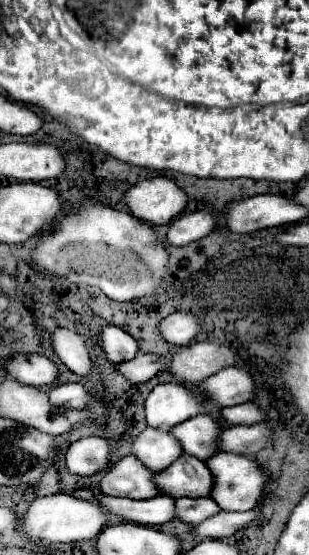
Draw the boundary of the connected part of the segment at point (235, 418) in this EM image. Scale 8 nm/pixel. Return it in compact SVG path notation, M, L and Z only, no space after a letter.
M245 402L245 404L237 404L231 408L223 408L221 416L227 424L231 426L239 426L239 424L257 424L263 420L261 410L257 408L257 404L253 402Z

